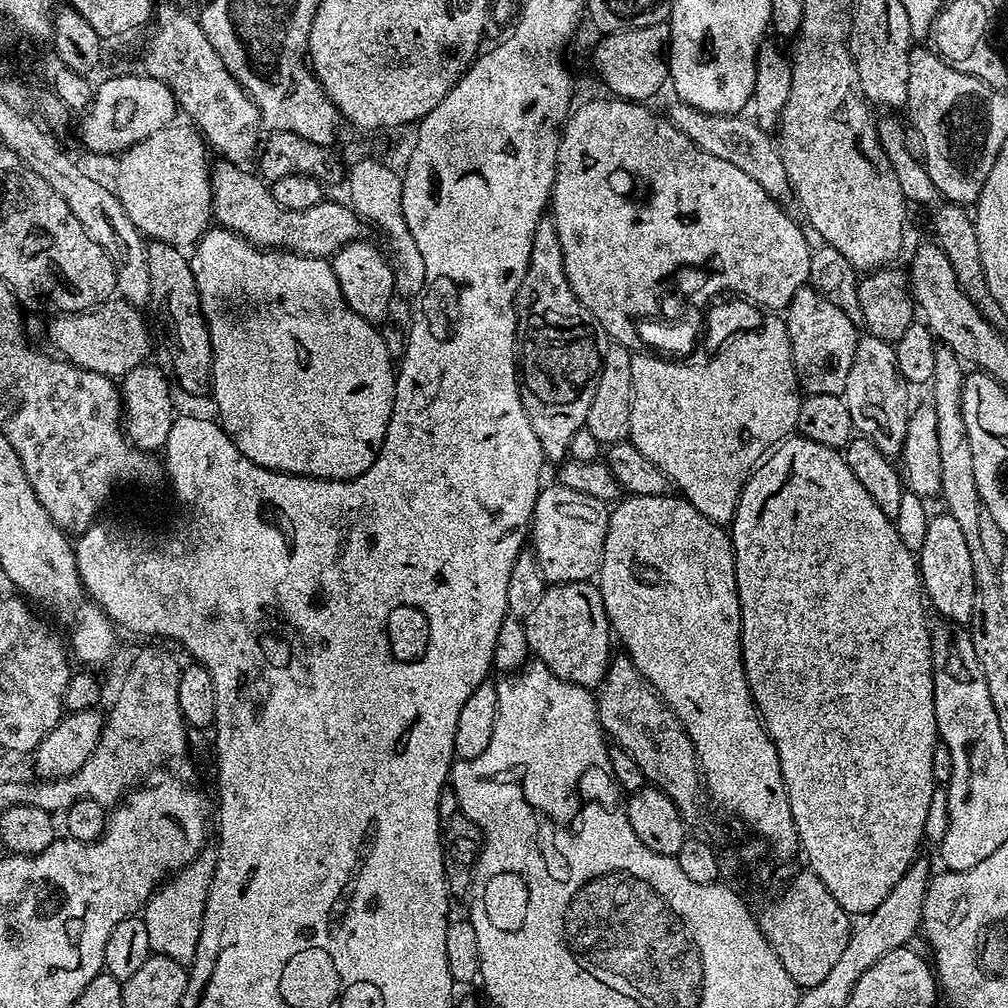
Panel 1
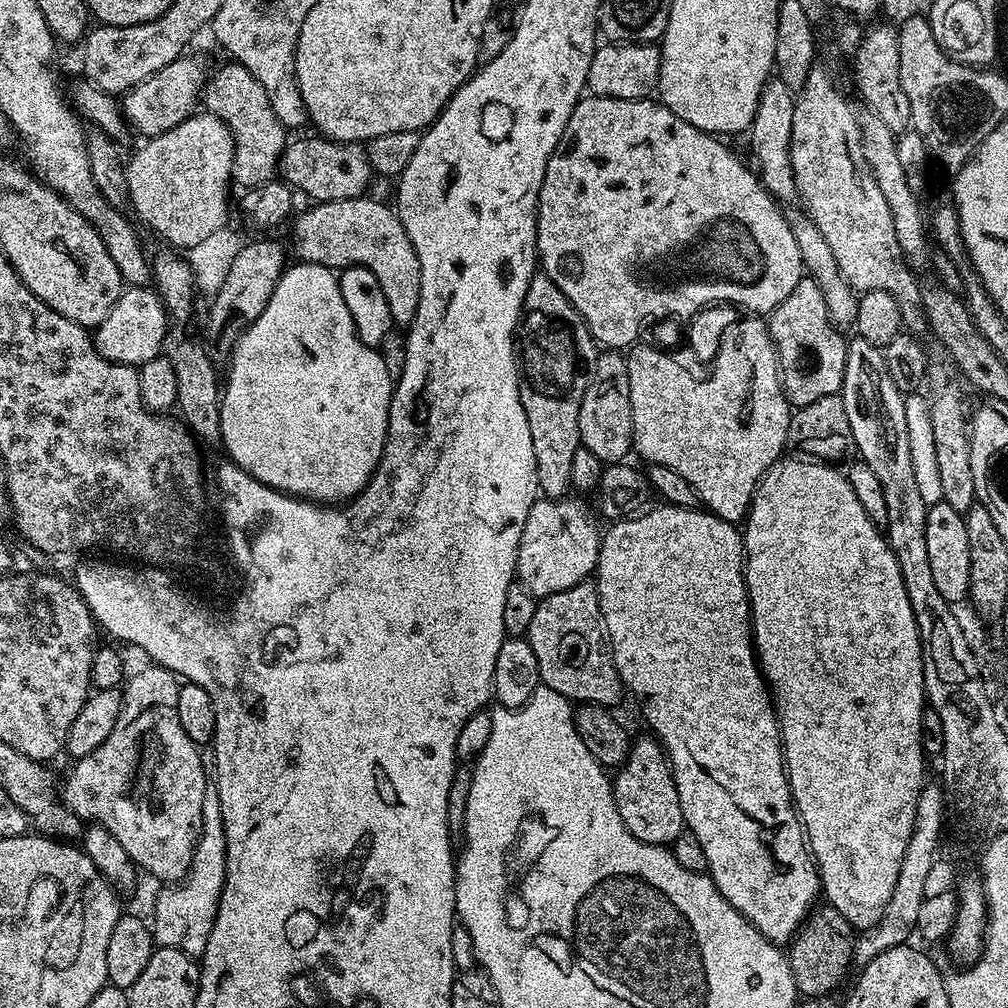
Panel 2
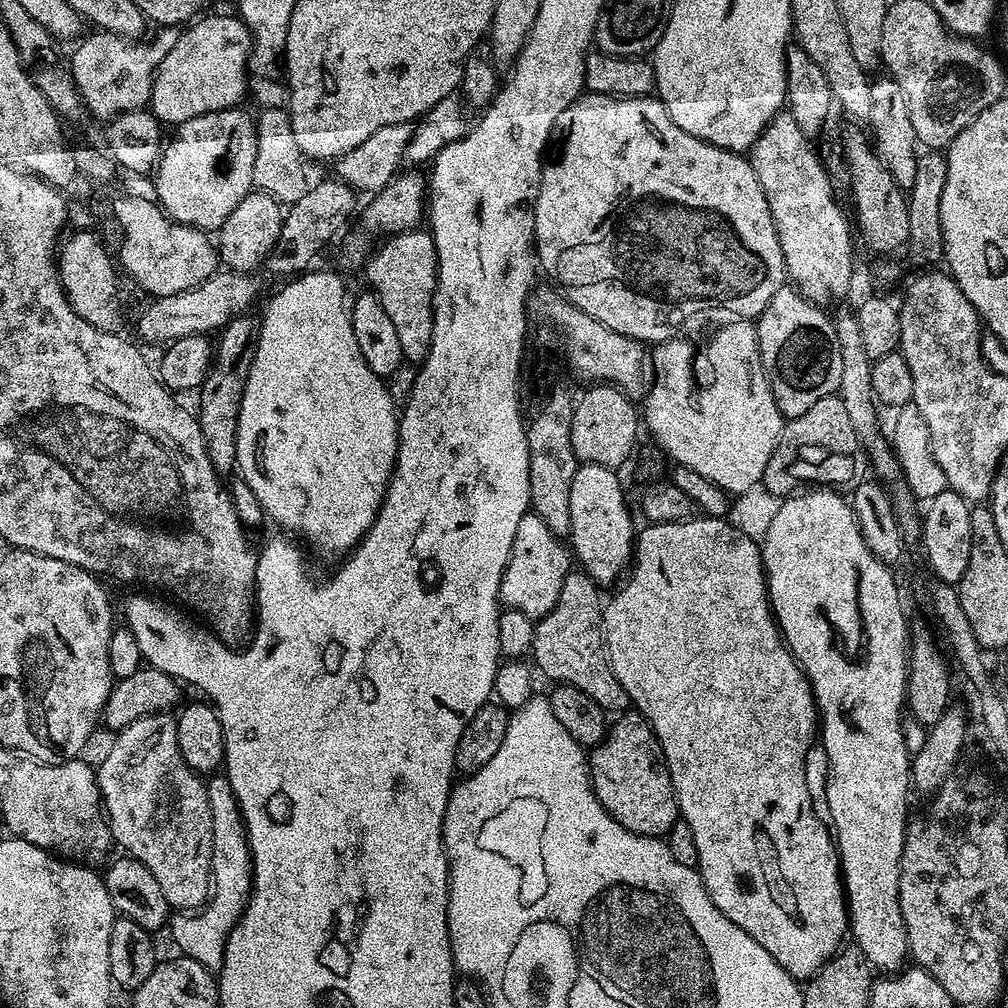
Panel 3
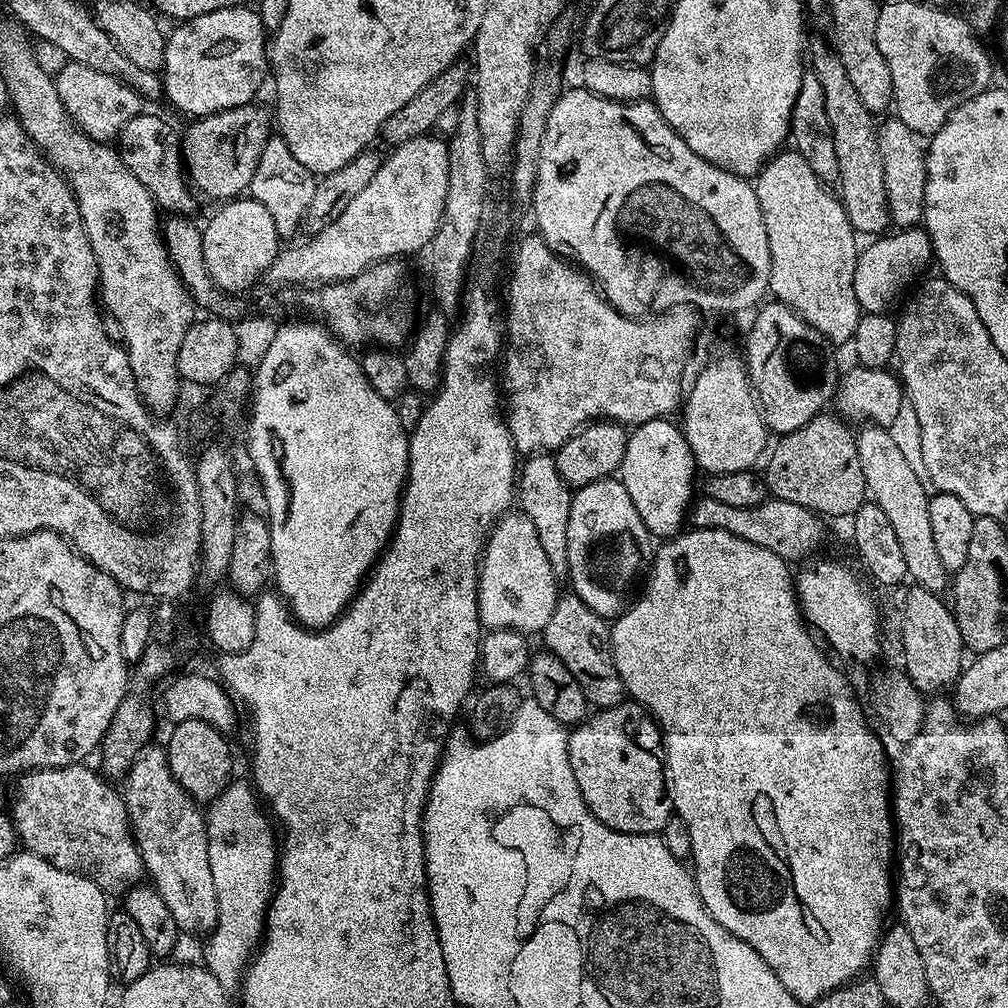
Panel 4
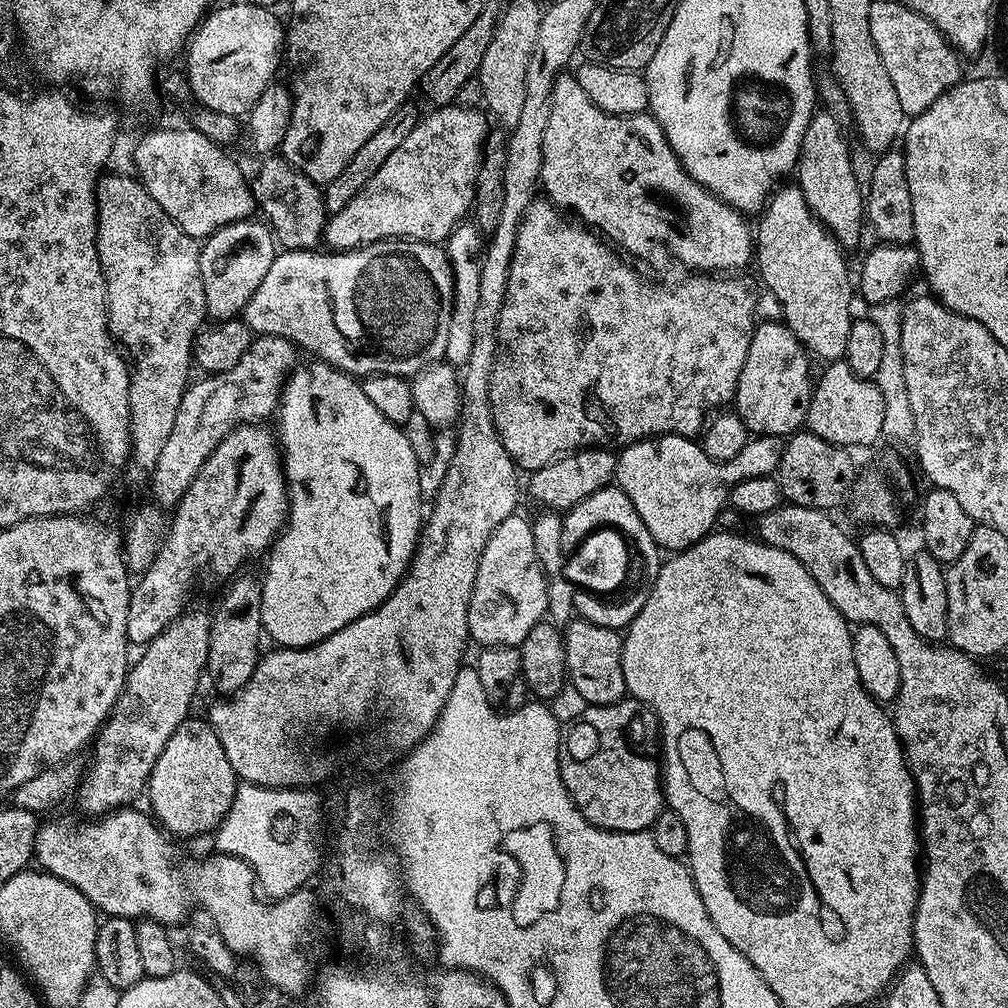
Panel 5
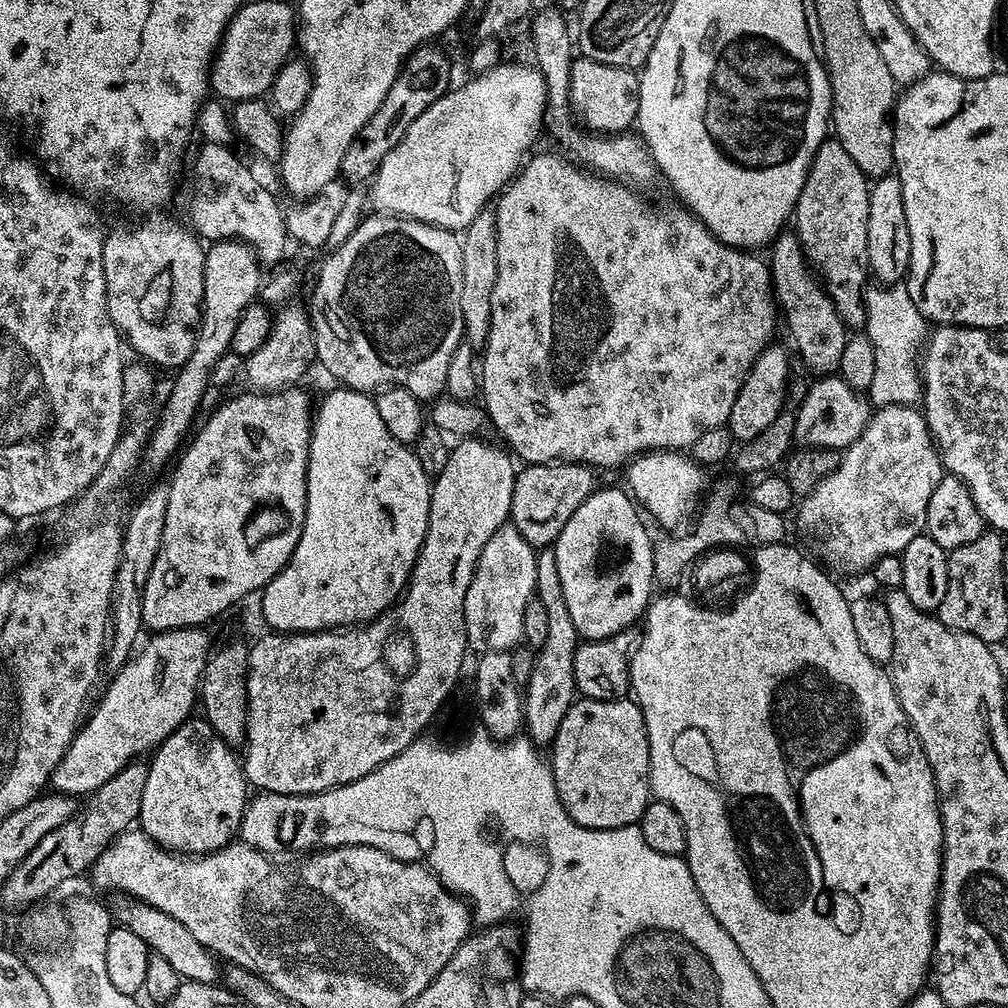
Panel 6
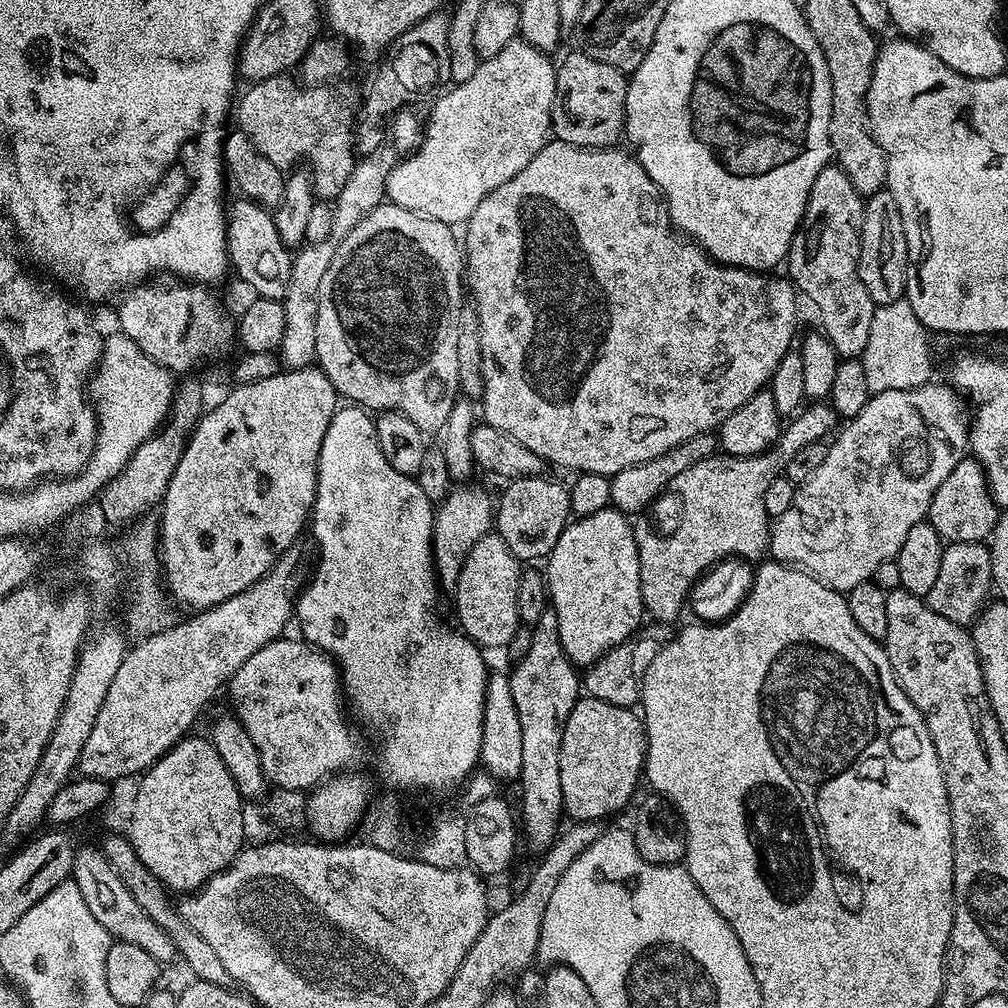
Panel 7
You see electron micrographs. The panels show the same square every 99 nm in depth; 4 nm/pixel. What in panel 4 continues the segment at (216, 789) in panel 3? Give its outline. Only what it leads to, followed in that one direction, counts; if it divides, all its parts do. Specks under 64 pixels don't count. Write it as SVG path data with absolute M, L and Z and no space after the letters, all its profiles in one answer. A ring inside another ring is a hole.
M247 779L244 780L229 780L222 794L218 794L206 808L210 874L214 874L218 918L216 927L207 937L209 940L204 948L202 964L210 974L214 974L214 978L218 978L218 986L222 986L229 994L241 987L245 971L261 943L266 927L266 913L278 880L278 836L272 833L273 821L262 807L253 785Z

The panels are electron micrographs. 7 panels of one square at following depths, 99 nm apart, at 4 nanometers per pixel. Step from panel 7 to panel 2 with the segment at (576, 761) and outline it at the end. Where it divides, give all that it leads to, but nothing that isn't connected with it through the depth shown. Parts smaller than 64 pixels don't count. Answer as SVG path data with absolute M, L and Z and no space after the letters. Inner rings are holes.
M648 736L631 741L629 756L615 773L617 776L614 776L612 793L618 814L622 814L622 822L630 834L634 834L634 838L647 844L671 846L678 834L686 831L684 815L667 755L659 740Z

